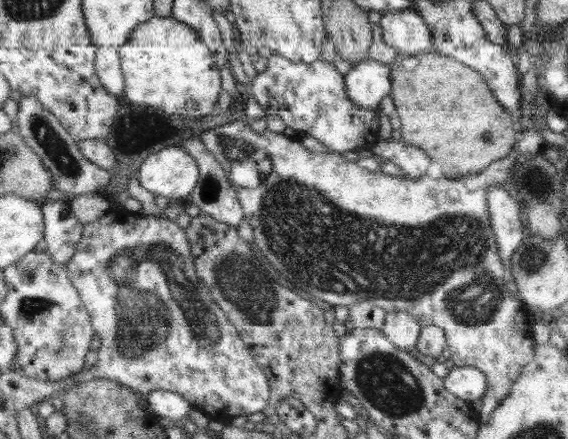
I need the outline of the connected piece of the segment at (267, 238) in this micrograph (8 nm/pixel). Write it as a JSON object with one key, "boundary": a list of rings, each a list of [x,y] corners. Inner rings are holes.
{"boundary":[[[250,119],[223,124],[212,129],[212,133],[208,131],[202,141],[229,173],[228,179],[233,183],[238,201],[244,209],[244,220],[248,220],[254,228],[255,248],[261,251],[281,275],[292,281],[290,285],[297,287],[307,297],[312,295],[315,301],[320,301],[324,306],[349,306],[351,303],[367,301],[385,312],[408,312],[421,327],[439,327],[444,332],[445,347],[453,365],[475,367],[485,375],[485,390],[479,399],[482,410],[477,415],[478,423],[488,421],[492,411],[511,390],[520,370],[532,359],[534,342],[529,328],[528,309],[516,296],[510,296],[502,281],[504,267],[489,226],[484,192],[490,187],[503,188],[510,179],[514,161],[521,155],[540,154],[546,146],[541,135],[532,127],[526,127],[506,157],[490,163],[476,174],[456,179],[444,176],[433,179],[427,175],[408,179],[384,175],[382,172],[370,173],[352,161],[344,161],[336,153],[311,153],[298,138],[267,129],[261,134],[256,133],[250,129],[250,124]],[[252,148],[264,150],[274,164],[272,173],[262,181],[260,187],[254,189],[232,181],[232,175],[236,173],[234,161],[254,165],[250,163]]]}

